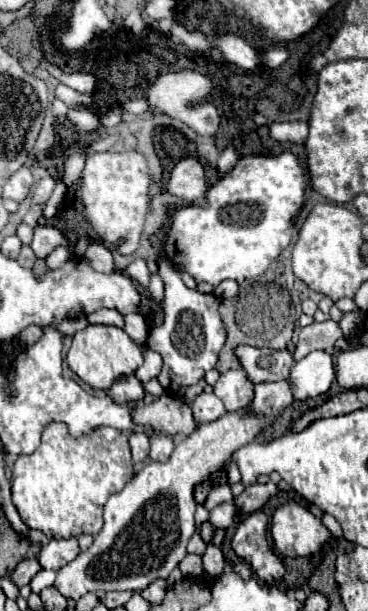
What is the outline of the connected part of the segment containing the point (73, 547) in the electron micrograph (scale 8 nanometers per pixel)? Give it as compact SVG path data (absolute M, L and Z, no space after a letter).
M77 538L69 540L51 540L47 546L41 548L39 552L39 564L45 570L59 570L79 554L79 542Z

